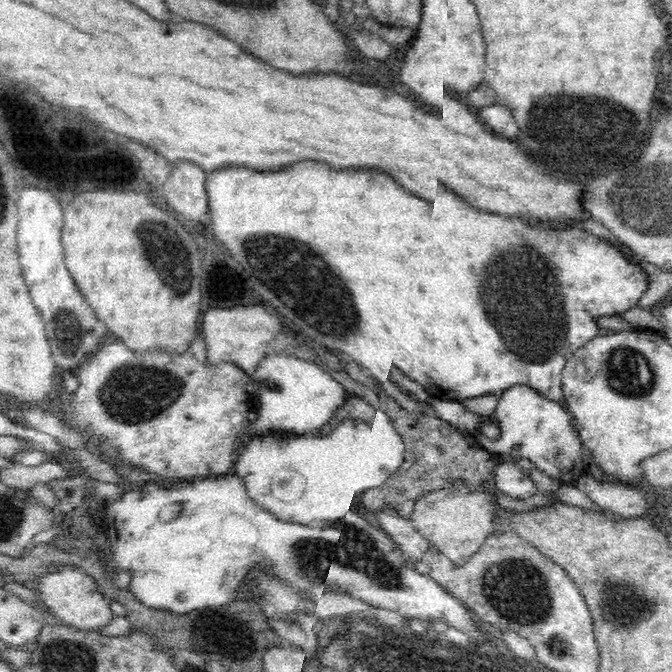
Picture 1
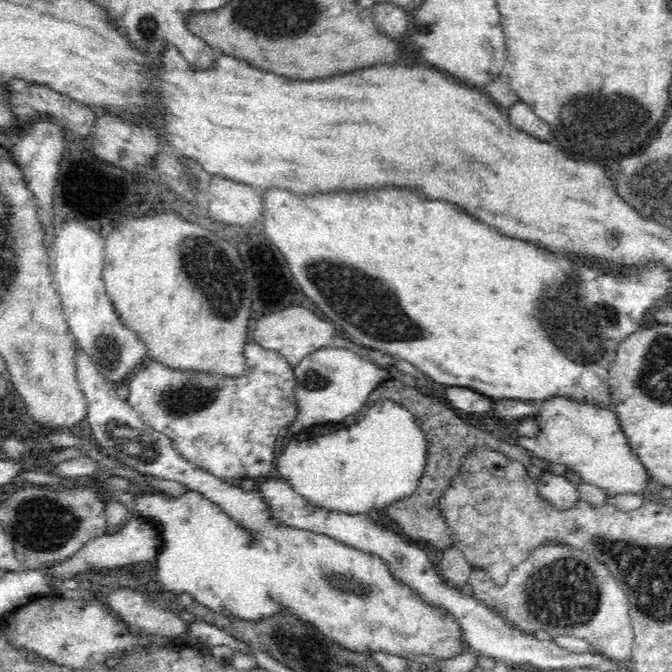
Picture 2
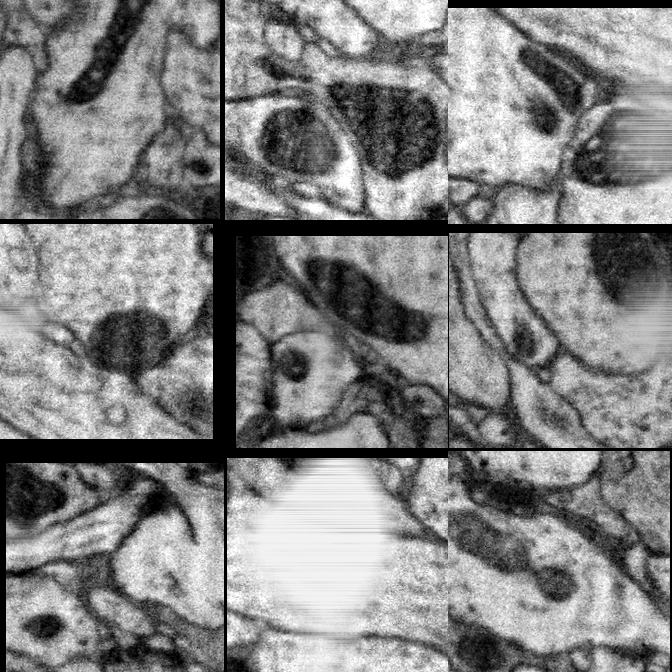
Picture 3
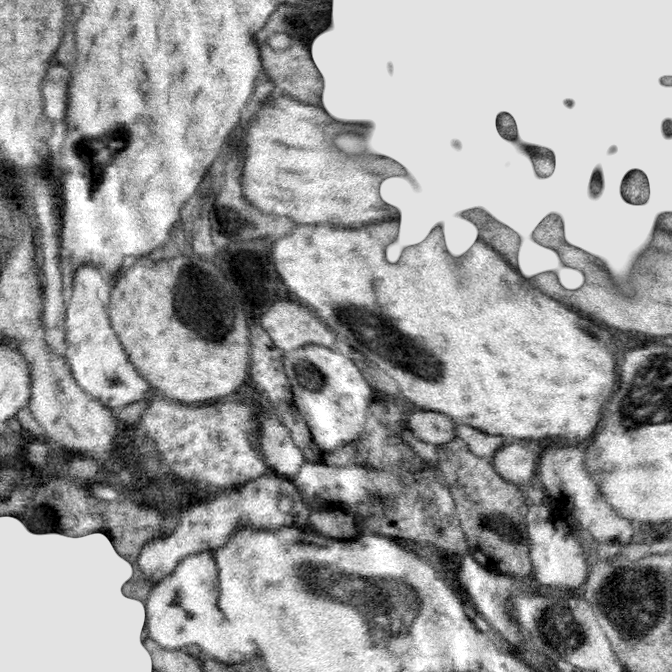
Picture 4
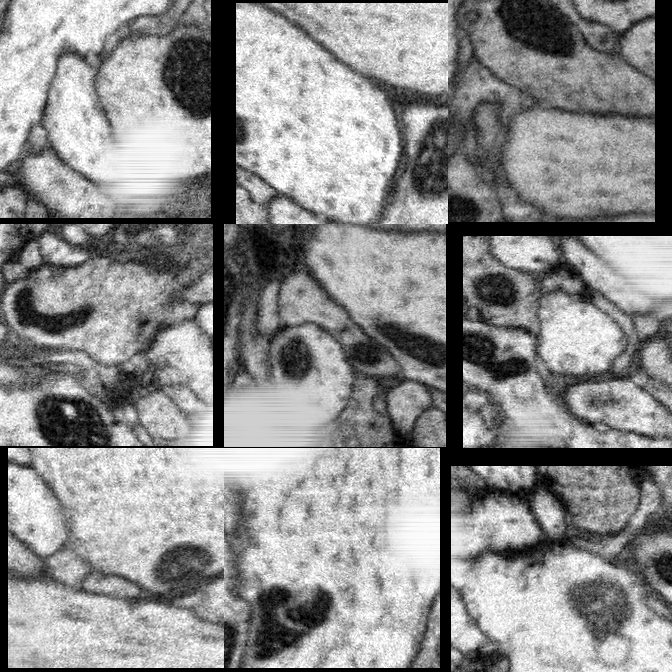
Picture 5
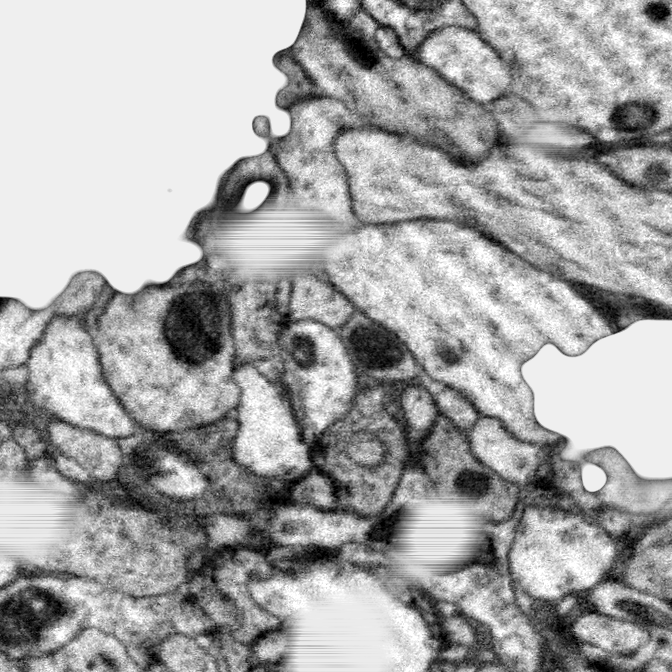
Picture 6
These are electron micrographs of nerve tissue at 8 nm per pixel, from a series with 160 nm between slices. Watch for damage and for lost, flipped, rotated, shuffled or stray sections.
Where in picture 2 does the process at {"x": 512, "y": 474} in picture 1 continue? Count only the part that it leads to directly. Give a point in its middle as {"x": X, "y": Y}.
{"x": 555, "y": 489}

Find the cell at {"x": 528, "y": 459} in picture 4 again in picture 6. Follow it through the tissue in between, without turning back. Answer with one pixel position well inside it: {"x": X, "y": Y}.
{"x": 520, "y": 462}

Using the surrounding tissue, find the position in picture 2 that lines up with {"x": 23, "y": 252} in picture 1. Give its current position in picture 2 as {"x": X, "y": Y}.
{"x": 66, "y": 265}

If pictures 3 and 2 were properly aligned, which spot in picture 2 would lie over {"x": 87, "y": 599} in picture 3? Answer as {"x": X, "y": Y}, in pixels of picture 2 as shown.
{"x": 119, "y": 613}

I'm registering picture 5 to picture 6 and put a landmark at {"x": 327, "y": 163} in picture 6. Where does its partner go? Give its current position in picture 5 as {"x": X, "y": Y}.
{"x": 534, "y": 163}

